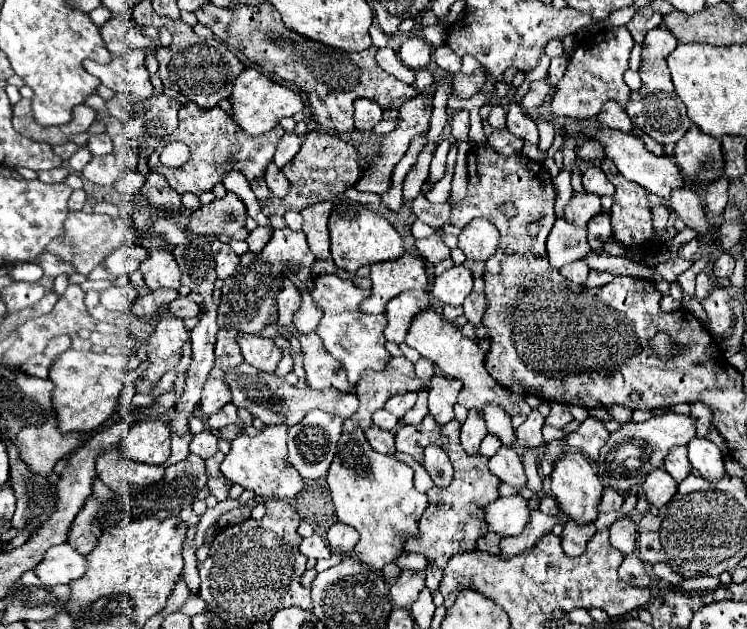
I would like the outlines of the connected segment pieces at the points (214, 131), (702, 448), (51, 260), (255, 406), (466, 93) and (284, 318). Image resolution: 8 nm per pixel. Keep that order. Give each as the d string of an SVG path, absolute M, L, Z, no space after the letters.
M194 103L182 105L180 111L178 111L178 119L180 119L180 125L178 125L178 129L170 137L184 141L192 149L190 159L182 167L170 169L170 167L164 167L158 161L162 149L156 149L148 157L148 165L150 165L150 169L154 169L160 175L164 175L166 181L168 181L168 185L172 189L176 189L180 195L188 193L188 191L200 195L204 191L210 191L216 183L220 183L222 177L224 177L224 173L226 173L226 155L234 157L236 169L242 171L248 181L264 177L266 167L272 163L272 155L276 151L276 145L278 145L280 137L284 135L284 129L280 125L276 125L272 131L252 137L240 125L236 125L236 121L226 111L222 111L220 107L200 109Z
M694 437L690 443L688 443L688 457L690 457L690 463L694 469L700 471L700 475L706 479L706 481L720 481L726 471L724 471L724 459L722 459L722 453L720 449L708 441L708 439L700 439L700 437Z
M42 253L36 260L36 263L42 268L44 274L50 277L56 277L56 275L62 275L62 273L70 273L74 271L72 265L56 259L54 254Z
M242 363L240 367L230 369L224 375L224 381L228 383L228 387L232 391L232 403L236 407L244 407L252 417L258 417L264 425L292 427L292 425L300 423L304 419L304 415L312 409L320 409L330 415L350 419L356 413L358 403L360 403L354 393L344 393L344 391L336 391L336 389L316 391L312 387L288 385L284 379L270 375L270 373L264 373L264 371L256 371L256 367L248 365L248 363Z
M482 71L474 73L474 75L456 73L454 75L454 93L452 95L460 97L460 99L468 99L468 97L472 97L480 89L484 79L486 79L486 73L482 73Z
M282 277L282 289L276 295L276 301L278 301L278 321L280 321L280 325L288 327L292 335L296 335L296 331L292 327L292 315L300 307L300 299L302 299L302 295L298 293L296 285L288 277Z

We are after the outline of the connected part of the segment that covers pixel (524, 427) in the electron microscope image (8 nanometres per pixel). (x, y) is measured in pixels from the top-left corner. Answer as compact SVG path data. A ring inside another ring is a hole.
M532 411L526 421L516 429L516 439L520 443L520 447L538 447L544 443L542 439L542 425L544 425L544 417L540 415L540 411Z

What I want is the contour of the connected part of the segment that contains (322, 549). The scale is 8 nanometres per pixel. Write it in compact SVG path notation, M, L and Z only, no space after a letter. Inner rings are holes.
M316 533L312 537L302 539L300 553L306 555L306 557L314 557L314 559L328 559L332 555L332 551L326 545L326 541L320 535L316 535Z

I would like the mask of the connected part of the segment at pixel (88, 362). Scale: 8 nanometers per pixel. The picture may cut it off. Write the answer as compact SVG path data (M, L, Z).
M68 349L52 363L50 379L56 385L52 403L58 413L58 429L64 433L92 431L104 423L120 403L120 391L126 381L126 357Z

